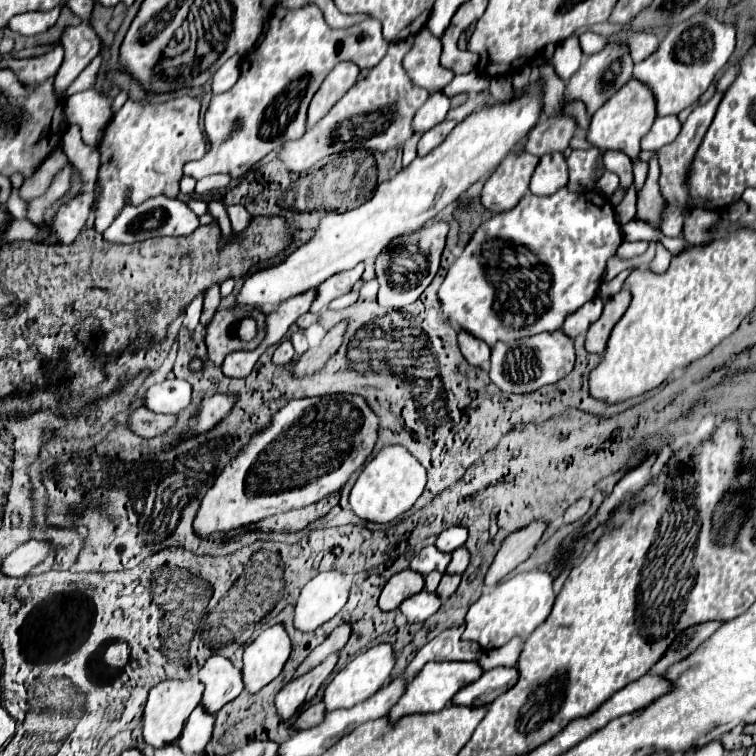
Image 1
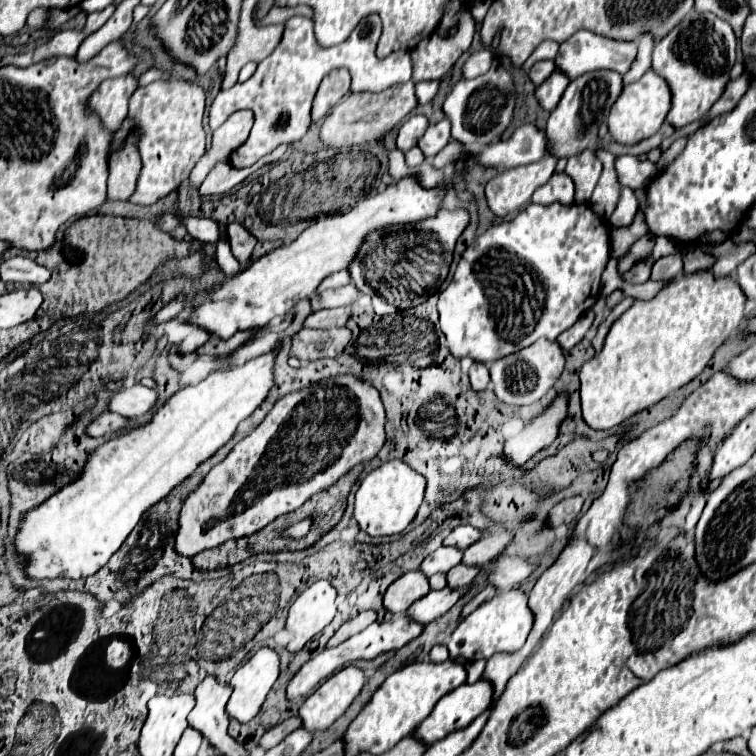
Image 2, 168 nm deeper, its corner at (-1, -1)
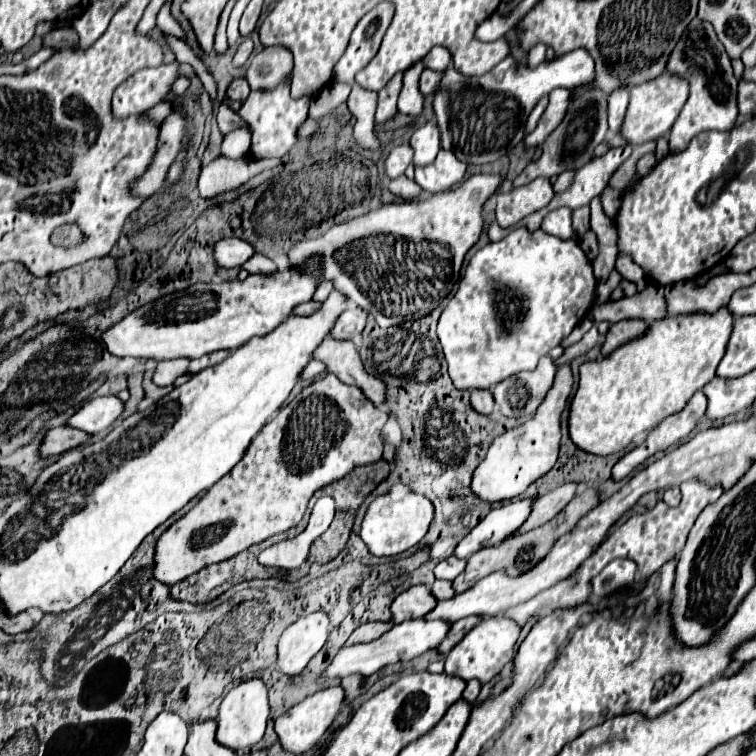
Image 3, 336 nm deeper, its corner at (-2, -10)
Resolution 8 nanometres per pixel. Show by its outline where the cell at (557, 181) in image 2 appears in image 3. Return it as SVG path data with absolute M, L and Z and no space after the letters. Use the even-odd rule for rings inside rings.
M558 208L556 212L550 212L544 222L542 222L542 230L550 236L556 236L560 240L570 240L574 238L574 230L572 230L572 210L568 208Z

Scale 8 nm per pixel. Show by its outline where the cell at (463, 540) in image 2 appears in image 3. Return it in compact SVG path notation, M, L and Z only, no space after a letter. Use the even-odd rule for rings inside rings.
M524 498L490 510L488 516L478 526L474 526L470 534L456 546L454 554L458 558L468 558L482 548L502 542L504 536L518 530L526 522L532 510L532 502L534 498Z

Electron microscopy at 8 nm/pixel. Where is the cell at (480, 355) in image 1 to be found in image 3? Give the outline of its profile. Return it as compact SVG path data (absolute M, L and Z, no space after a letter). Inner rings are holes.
M474 390L472 392L472 408L478 414L492 414L494 412L494 396L490 390Z

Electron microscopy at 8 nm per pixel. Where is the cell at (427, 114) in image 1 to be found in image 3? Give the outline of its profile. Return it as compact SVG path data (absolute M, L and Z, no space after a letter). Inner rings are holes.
M400 144L392 148L388 158L384 160L384 180L394 180L404 174L404 170L412 164L412 148L408 144Z

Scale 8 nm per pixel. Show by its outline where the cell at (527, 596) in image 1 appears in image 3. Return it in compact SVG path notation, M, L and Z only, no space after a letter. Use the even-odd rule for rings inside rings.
M484 616L478 626L474 626L446 656L446 674L460 676L464 680L480 680L488 684L494 676L502 672L506 664L514 658L514 644L520 636L520 626L504 616Z

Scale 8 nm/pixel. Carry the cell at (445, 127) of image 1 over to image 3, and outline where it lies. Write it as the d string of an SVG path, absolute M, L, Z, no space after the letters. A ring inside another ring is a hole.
M430 120L424 126L416 128L410 138L410 146L414 150L414 164L416 166L430 164L440 150L440 132L438 132L436 122Z

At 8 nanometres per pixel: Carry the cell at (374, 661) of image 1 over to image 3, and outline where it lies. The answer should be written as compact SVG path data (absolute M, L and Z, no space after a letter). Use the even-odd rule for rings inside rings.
M334 686L334 688L324 688L324 690L308 696L306 700L294 704L286 714L282 714L274 720L274 732L278 736L280 746L292 754L302 754L302 752L314 748L316 742L322 738L322 734L334 722L336 714L340 712L342 702L344 702L344 690L340 686Z

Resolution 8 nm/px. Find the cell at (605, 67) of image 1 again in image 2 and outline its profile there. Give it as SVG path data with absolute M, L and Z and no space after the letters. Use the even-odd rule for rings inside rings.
M609 69L585 73L569 83L559 105L551 111L547 121L547 137L551 139L551 153L557 157L573 157L585 151L597 139L597 129L607 121L609 109L623 91L623 77Z

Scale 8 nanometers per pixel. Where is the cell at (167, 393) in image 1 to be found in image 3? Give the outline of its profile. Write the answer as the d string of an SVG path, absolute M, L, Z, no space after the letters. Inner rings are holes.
M102 396L86 400L66 422L66 426L82 430L86 434L98 434L108 430L122 414L124 402L116 396Z

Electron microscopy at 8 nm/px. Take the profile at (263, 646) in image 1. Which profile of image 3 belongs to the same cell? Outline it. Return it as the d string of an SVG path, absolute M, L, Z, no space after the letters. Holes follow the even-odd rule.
M246 680L234 686L226 698L220 704L218 712L218 728L216 728L216 742L234 750L234 752L244 752L250 746L258 744L264 736L266 730L266 720L268 720L268 692L262 680Z

